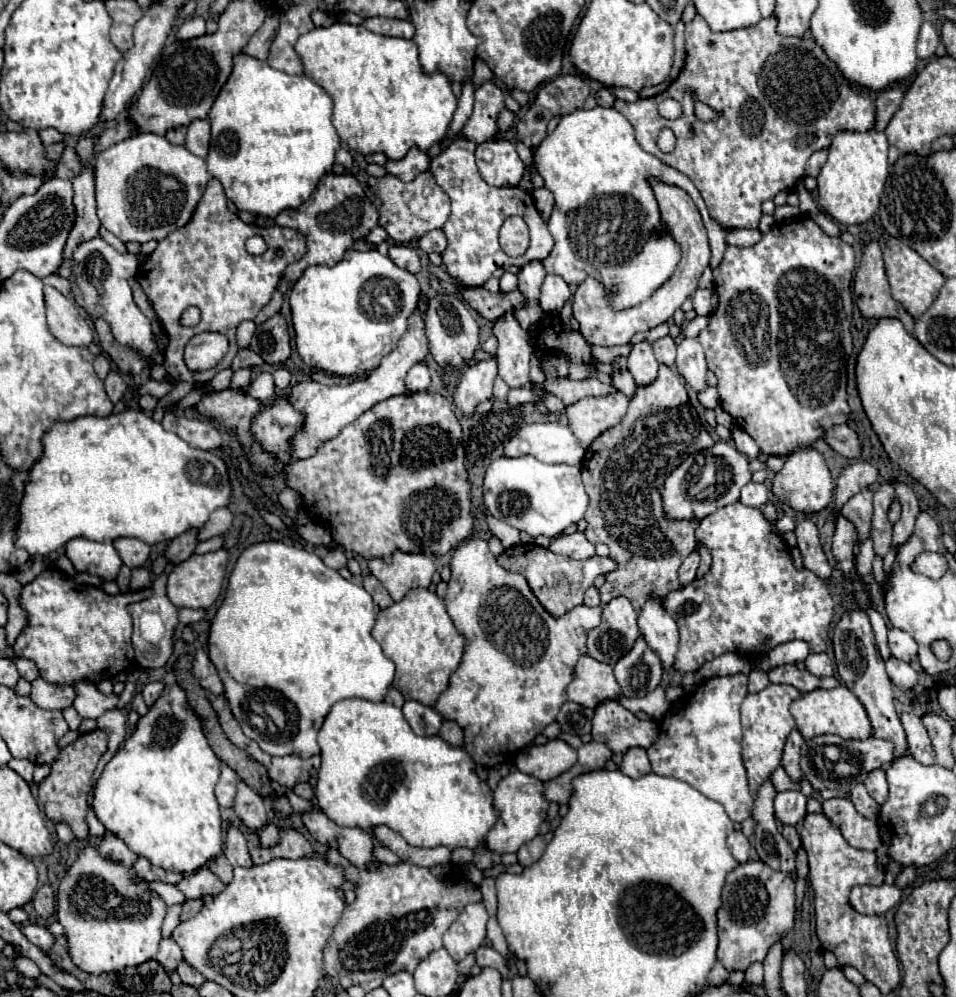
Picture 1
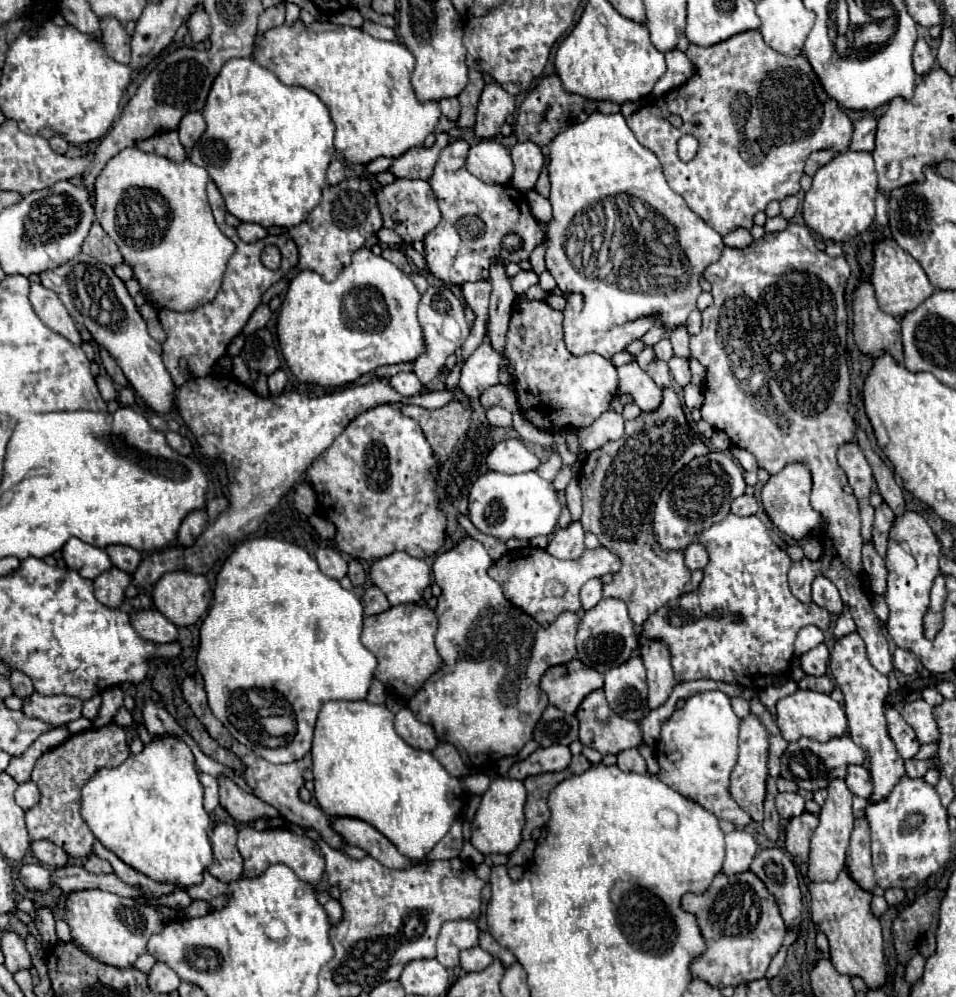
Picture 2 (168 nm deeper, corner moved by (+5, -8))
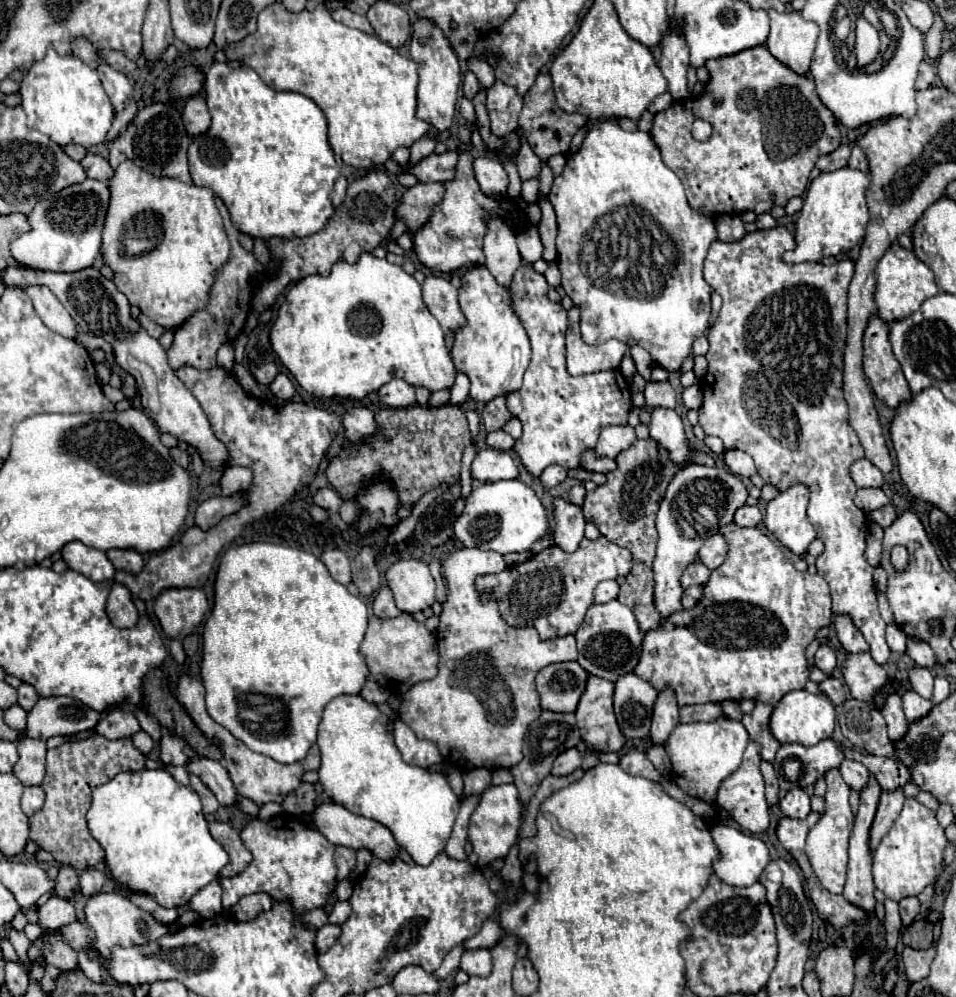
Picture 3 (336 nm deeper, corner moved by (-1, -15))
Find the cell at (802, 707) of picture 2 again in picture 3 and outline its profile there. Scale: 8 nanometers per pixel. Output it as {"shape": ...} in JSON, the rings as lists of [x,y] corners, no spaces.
{"shape":[[[806,689],[786,693],[770,715],[770,733],[780,743],[800,743],[800,745],[816,745],[822,739],[828,739],[834,731],[834,705],[820,695],[812,695]]]}

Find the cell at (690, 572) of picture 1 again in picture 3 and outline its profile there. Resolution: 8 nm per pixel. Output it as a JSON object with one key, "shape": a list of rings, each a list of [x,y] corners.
{"shape":[[[716,533],[712,537],[708,537],[700,549],[700,561],[708,567],[708,569],[716,569],[724,563],[728,555],[728,543],[724,539],[724,535]]]}

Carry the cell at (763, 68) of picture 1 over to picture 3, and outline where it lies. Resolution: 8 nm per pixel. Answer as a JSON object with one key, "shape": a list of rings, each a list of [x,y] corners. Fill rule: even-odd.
{"shape":[[[764,45],[742,51],[740,55],[712,59],[706,63],[706,69],[710,79],[704,95],[700,95],[700,99],[676,101],[670,109],[654,117],[652,127],[652,139],[658,145],[664,163],[680,177],[692,207],[706,215],[740,215],[748,209],[754,213],[768,213],[772,203],[784,207],[788,199],[802,197],[816,159],[832,153],[842,141],[834,115],[822,105],[814,91],[814,79],[796,75],[784,67]],[[714,101],[722,101],[722,105],[716,107]],[[698,117],[710,121],[714,129],[712,137],[704,143],[696,141],[690,133],[692,123]]]}

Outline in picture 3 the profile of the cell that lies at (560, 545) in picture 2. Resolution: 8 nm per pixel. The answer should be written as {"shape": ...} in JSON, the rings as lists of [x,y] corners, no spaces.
{"shape":[[[554,499],[554,543],[564,551],[576,551],[584,539],[584,515],[582,507],[568,499]]]}

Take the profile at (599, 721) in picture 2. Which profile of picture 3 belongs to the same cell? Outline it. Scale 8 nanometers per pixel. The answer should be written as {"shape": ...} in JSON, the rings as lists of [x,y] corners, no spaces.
{"shape":[[[588,675],[586,689],[580,697],[580,703],[574,711],[576,723],[580,733],[584,735],[590,727],[598,725],[608,733],[608,751],[618,753],[624,745],[624,735],[616,723],[614,711],[612,711],[612,695],[614,695],[614,683],[596,675]]]}

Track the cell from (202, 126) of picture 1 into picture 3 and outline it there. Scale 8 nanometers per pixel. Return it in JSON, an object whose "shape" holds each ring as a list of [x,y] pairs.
{"shape":[[[194,95],[186,101],[182,119],[184,119],[186,131],[190,135],[200,135],[210,127],[210,113],[208,113],[208,107],[206,107],[206,101],[202,95]]]}

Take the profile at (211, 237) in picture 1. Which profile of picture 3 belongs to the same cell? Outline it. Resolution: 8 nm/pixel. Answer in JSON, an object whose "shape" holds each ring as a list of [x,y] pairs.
{"shape":[[[216,199],[216,207],[224,219],[224,229],[226,229],[226,235],[230,239],[230,257],[228,261],[216,271],[216,277],[214,277],[214,285],[210,289],[210,299],[206,303],[204,309],[200,309],[194,317],[190,317],[180,329],[176,329],[174,333],[174,343],[172,347],[168,349],[168,363],[172,369],[180,369],[184,365],[190,365],[190,367],[196,367],[196,369],[212,369],[216,367],[216,351],[220,345],[224,343],[232,343],[242,327],[244,327],[244,321],[246,321],[246,315],[250,311],[250,301],[252,301],[252,283],[250,283],[250,277],[254,273],[272,273],[276,271],[276,263],[270,261],[266,267],[260,265],[252,253],[244,251],[238,243],[238,231],[236,227],[232,225],[230,221],[230,215],[228,215],[228,209],[224,207],[224,203],[220,199]]]}

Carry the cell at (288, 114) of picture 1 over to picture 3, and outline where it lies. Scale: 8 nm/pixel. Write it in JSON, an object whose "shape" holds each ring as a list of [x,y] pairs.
{"shape":[[[214,63],[206,71],[204,89],[212,125],[206,133],[194,137],[188,149],[194,185],[212,189],[224,201],[234,227],[248,237],[268,241],[270,237],[294,239],[318,233],[334,213],[330,195],[340,177],[340,167],[328,145],[326,117],[320,107],[300,93],[270,89],[250,67],[234,69],[228,63]]]}

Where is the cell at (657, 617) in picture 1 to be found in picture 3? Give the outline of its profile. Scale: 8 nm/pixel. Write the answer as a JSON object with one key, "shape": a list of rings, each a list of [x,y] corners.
{"shape":[[[668,689],[660,691],[656,705],[654,705],[654,715],[652,715],[652,729],[650,729],[652,743],[654,745],[666,745],[670,733],[680,723],[678,719],[680,719],[678,705],[676,705],[672,691],[668,691]]]}

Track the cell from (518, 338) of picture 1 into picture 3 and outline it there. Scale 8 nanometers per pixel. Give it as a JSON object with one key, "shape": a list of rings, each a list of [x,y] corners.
{"shape":[[[490,217],[486,221],[488,233],[484,237],[484,265],[496,281],[504,287],[510,287],[512,275],[520,265],[520,251],[516,245],[516,231],[502,217]]]}

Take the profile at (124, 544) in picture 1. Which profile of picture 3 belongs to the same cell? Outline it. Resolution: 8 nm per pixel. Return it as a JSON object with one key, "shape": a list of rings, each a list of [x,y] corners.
{"shape":[[[108,549],[106,551],[110,563],[116,567],[116,569],[124,569],[124,571],[142,571],[144,567],[144,561],[142,561],[142,555],[136,553],[136,551],[130,551],[130,549]]]}

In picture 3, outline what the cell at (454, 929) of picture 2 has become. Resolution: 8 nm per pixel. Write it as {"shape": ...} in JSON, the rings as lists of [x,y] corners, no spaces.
{"shape":[[[456,945],[450,953],[446,953],[446,957],[444,957],[444,961],[442,961],[442,965],[432,973],[438,981],[444,981],[448,975],[452,975],[456,969],[458,969],[458,965],[460,965],[460,955],[462,955],[462,947],[460,945]]]}

